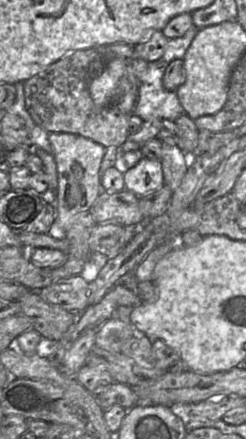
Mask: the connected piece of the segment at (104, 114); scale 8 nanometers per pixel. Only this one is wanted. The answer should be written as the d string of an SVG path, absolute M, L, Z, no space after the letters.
M113 44L113 45L109 45L106 47L94 47L91 49L75 51L75 52L67 54L63 58L59 59L58 61L54 62L53 64L51 64L44 70L40 71L36 75L34 75L31 78L29 78L28 80L26 80L24 82L25 106L26 106L26 109L29 113L29 115L33 119L33 121L38 126L40 126L41 128L43 128L44 130L46 130L49 133L71 133L71 134L81 135L85 138L88 138L96 143L101 144L105 148L109 147L109 146L120 147L122 144L124 144L124 142L127 140L127 138L129 136L128 123L129 123L130 115L132 115L132 114L121 113L118 109L110 107L110 106L97 105L91 98L91 95L89 92L89 85L94 78L96 78L98 75L101 74L101 72L104 70L104 68L109 60L114 59L114 58L120 58L120 59L124 60L126 62L126 64L132 68L132 72L138 80L138 90L139 90L139 79L144 76L144 73L146 73L146 65L148 62L146 62L142 59L139 59L135 56L135 53L133 50L134 46L135 45L128 45L128 44Z

